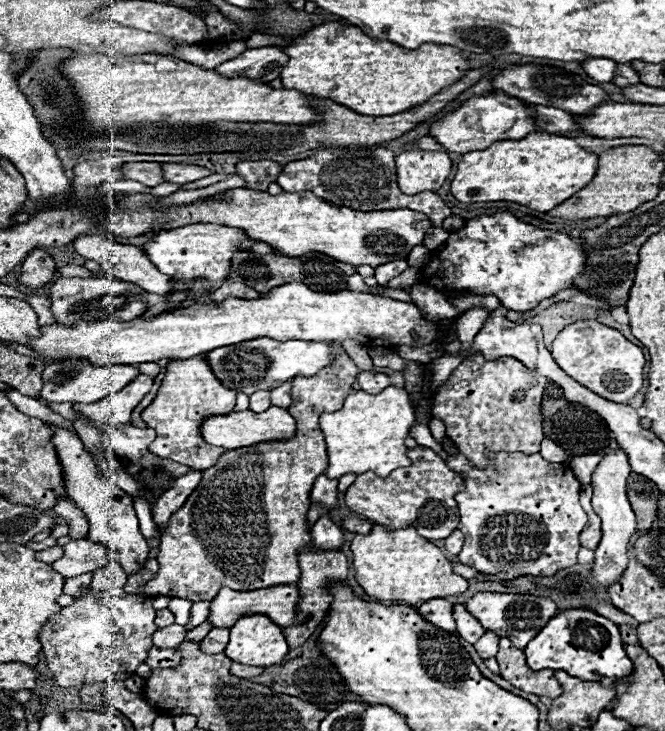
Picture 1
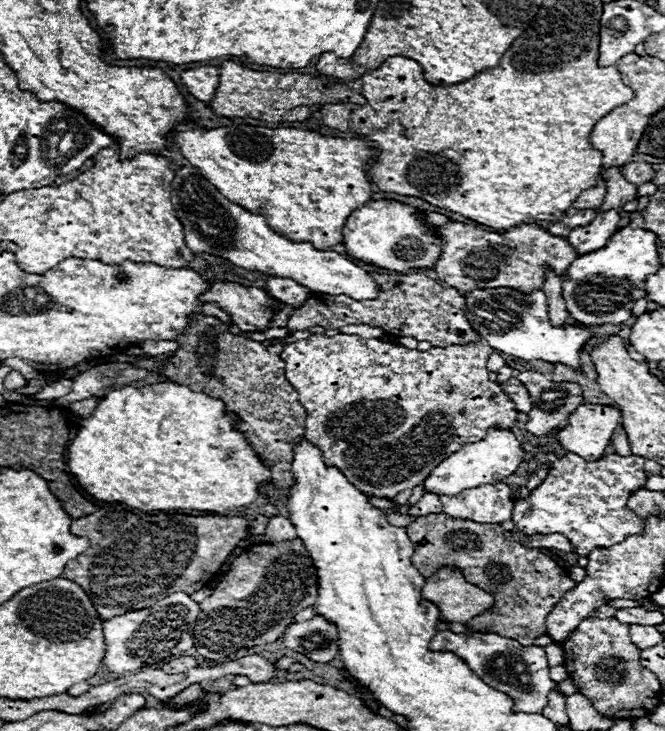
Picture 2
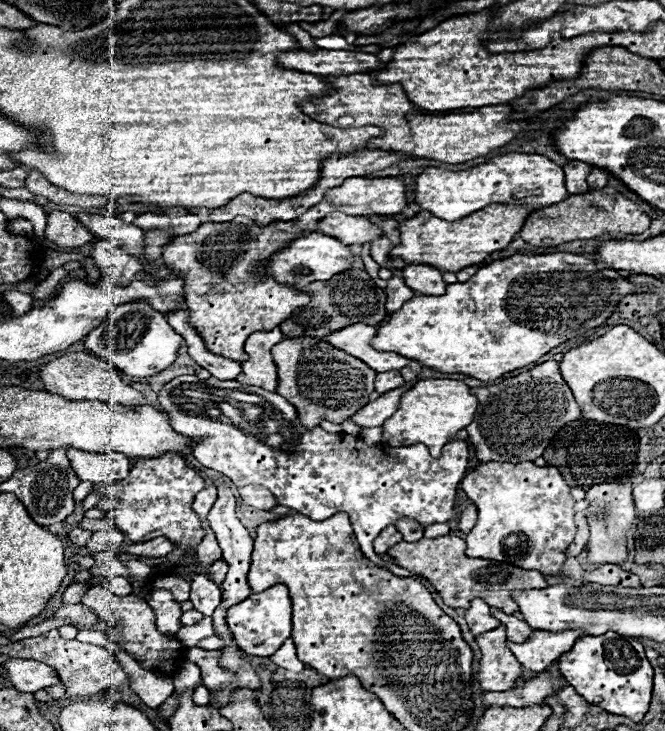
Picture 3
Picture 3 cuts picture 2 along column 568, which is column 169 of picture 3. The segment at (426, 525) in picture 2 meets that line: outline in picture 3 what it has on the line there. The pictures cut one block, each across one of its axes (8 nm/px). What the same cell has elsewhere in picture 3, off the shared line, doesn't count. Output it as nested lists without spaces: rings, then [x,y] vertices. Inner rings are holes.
[[[162,576],[162,578],[152,578],[150,588],[166,588],[174,594],[176,602],[182,604],[184,600],[188,600],[190,580],[182,580],[182,578],[176,578],[176,576]]]

